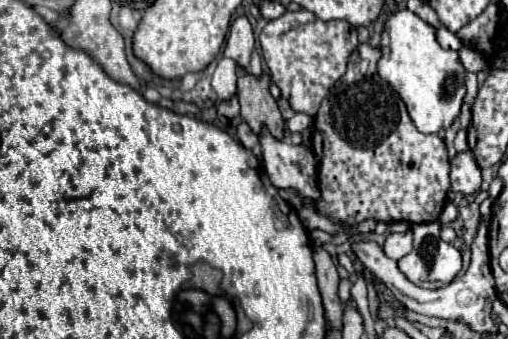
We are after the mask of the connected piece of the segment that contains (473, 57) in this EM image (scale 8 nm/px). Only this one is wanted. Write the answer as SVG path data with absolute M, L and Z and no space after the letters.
M463 47L463 49L459 51L459 55L461 55L461 61L463 61L463 65L465 65L465 69L467 69L467 71L479 73L479 71L487 65L487 61L483 59L483 55L481 55L481 53L477 53L477 51L473 51L473 49Z

